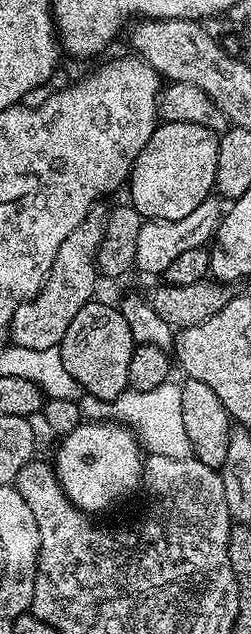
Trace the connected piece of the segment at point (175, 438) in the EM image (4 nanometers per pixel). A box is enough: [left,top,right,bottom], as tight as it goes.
[85,381,181,459]

